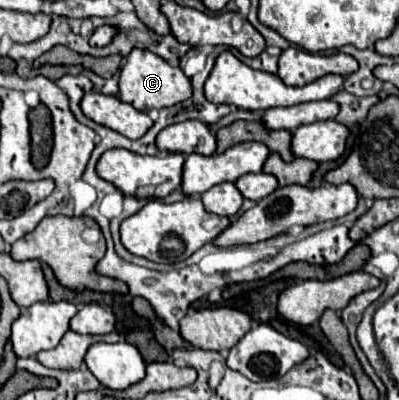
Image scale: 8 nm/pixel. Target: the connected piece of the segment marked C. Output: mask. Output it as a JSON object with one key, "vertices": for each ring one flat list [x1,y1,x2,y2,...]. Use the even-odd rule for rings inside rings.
{"vertices":[[132,48,132,52,124,58,118,86,120,86,120,92,118,92,120,102,134,106,140,112,174,106,192,96,190,80,184,76,184,72,178,66,170,66,160,56,152,54,150,50,140,50,140,48]]}

